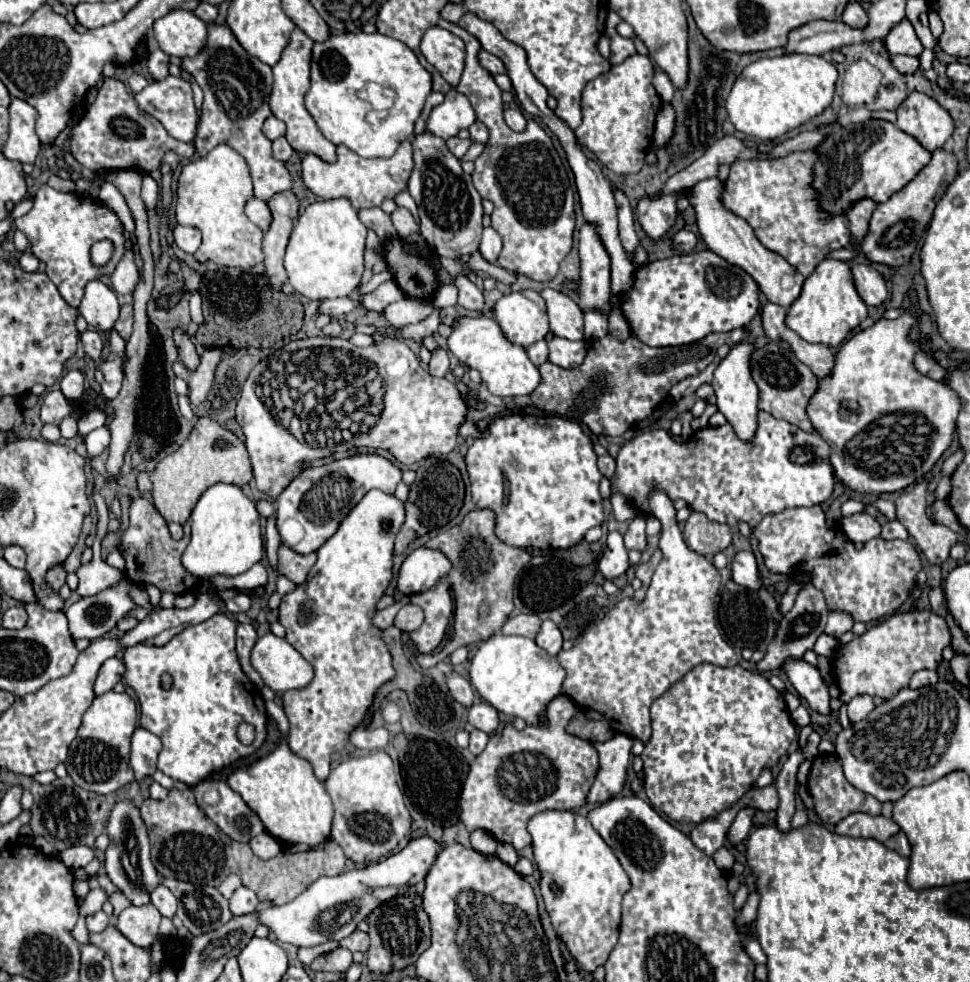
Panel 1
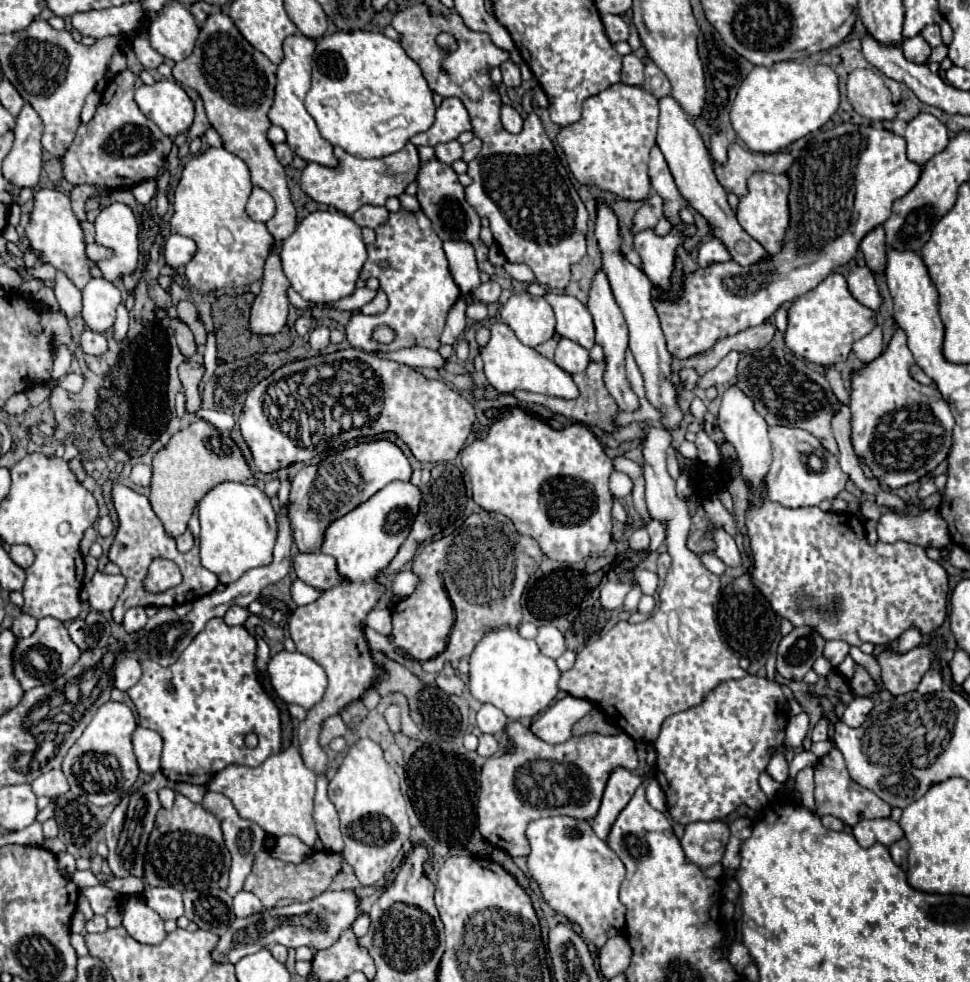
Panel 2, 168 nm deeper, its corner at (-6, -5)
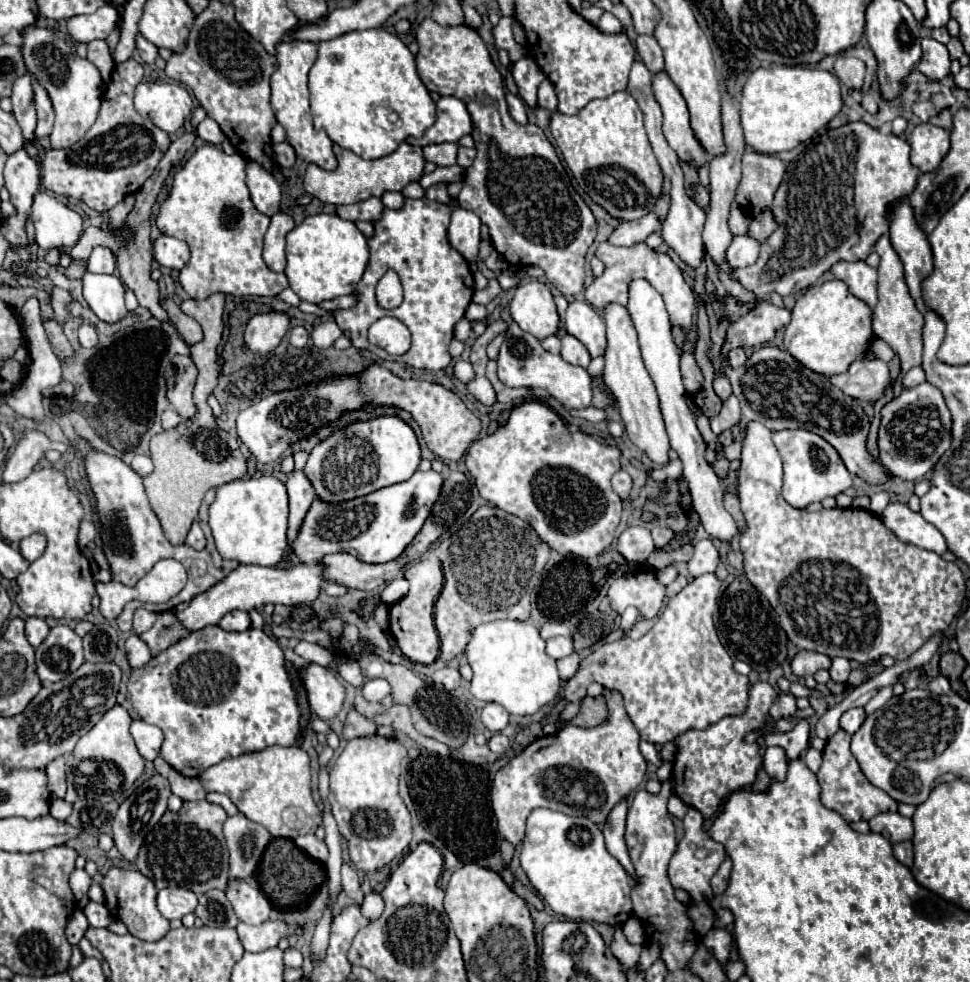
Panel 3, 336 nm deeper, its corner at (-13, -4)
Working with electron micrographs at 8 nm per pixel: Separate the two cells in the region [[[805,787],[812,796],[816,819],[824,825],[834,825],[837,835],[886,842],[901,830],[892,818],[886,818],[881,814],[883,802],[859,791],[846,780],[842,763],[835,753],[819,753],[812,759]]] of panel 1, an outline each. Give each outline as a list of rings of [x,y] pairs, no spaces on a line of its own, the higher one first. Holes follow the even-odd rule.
[[[819,753],[812,759],[809,778],[805,787],[812,796],[816,819],[823,822],[824,825],[835,826],[840,820],[856,812],[868,813],[868,815],[873,816],[881,814],[883,802],[878,801],[872,795],[859,791],[846,780],[842,763],[835,753],[830,753],[830,755]]]
[[[862,812],[852,813],[835,825],[837,835],[876,839],[881,842],[886,842],[889,837],[896,835],[900,830],[892,818],[886,818],[882,814],[873,816]]]

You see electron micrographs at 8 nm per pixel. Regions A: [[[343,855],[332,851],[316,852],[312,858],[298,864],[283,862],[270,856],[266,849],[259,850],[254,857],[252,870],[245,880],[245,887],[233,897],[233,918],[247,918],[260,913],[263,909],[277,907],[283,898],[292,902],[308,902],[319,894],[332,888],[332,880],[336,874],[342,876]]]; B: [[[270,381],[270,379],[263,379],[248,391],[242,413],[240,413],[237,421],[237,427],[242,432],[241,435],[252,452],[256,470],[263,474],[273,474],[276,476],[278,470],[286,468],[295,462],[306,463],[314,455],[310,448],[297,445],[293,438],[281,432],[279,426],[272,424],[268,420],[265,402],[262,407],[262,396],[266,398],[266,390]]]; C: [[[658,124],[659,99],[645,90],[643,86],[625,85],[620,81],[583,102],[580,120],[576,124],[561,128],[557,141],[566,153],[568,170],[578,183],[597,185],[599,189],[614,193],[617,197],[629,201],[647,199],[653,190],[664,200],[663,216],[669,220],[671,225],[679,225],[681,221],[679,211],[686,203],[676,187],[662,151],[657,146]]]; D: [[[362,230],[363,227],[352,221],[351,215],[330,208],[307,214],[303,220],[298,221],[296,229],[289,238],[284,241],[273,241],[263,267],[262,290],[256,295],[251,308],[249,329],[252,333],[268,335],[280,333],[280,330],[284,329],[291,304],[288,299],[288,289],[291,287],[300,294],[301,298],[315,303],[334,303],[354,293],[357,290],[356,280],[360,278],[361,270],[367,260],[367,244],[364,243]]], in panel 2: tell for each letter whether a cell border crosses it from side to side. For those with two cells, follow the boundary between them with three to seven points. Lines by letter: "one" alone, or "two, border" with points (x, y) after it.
A: two, border (244, 888), (246, 891), (251, 891), (261, 901), (263, 908)
B: one
C: two, border (656, 145), (649, 151), (647, 164), (647, 174), (652, 189)
D: two, border (283, 241), (279, 258), (283, 274), (291, 286)

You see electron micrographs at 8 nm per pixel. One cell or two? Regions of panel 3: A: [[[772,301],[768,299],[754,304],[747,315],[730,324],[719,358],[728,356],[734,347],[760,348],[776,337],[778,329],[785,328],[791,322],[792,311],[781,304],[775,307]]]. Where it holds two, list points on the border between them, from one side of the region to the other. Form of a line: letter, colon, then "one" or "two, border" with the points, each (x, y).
A: one

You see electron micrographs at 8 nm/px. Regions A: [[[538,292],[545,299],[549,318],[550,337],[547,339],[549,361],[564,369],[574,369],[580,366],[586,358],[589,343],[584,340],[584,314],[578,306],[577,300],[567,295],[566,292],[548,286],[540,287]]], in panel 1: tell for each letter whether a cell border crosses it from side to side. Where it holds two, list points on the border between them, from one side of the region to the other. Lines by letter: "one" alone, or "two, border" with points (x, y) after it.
A: two, border (550, 335), (567, 338), (583, 340)

